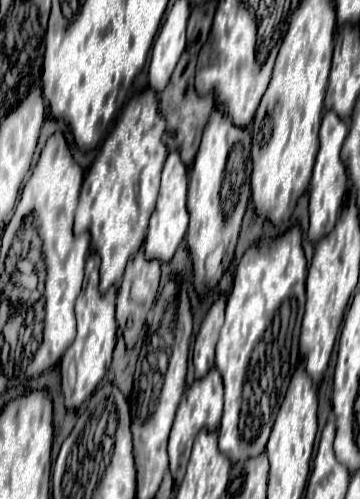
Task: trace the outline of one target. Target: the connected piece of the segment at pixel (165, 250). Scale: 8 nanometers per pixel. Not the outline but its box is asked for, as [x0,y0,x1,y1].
[145,149,189,263]

